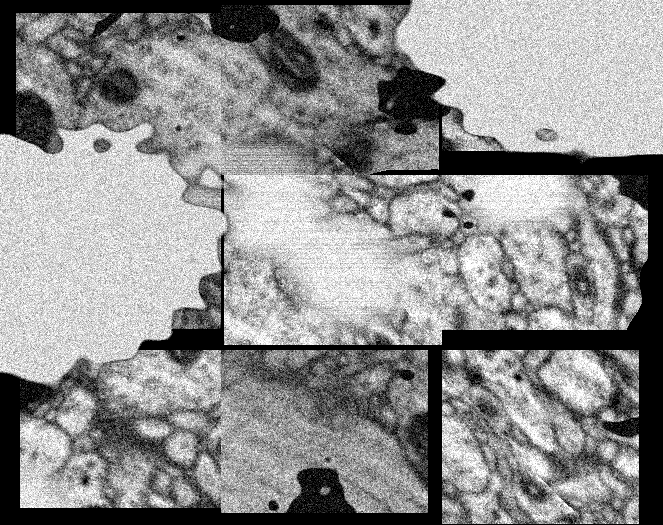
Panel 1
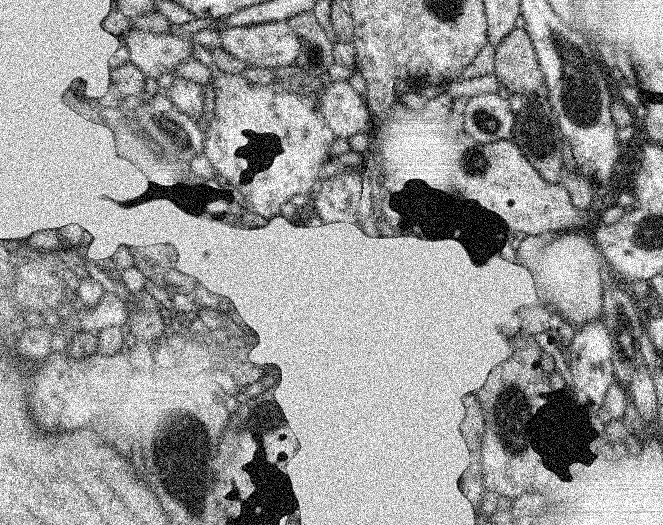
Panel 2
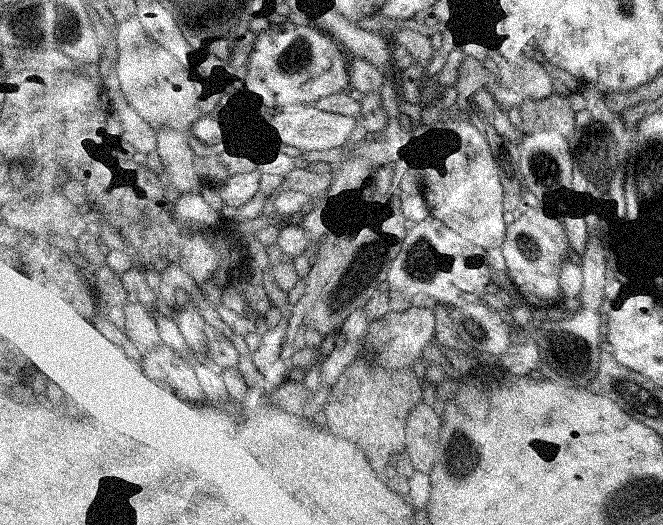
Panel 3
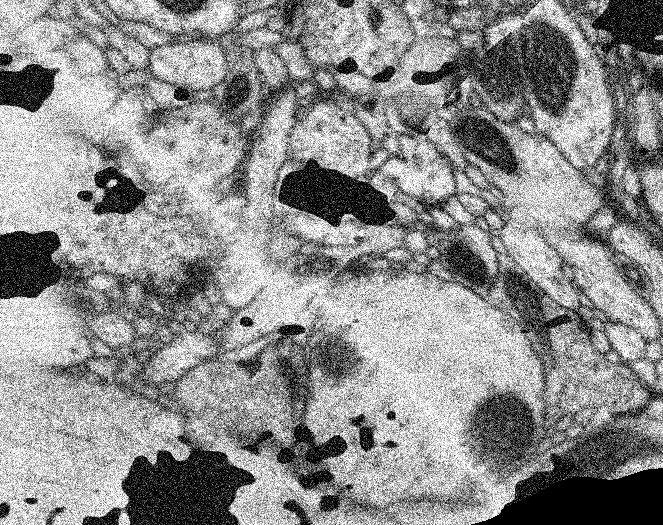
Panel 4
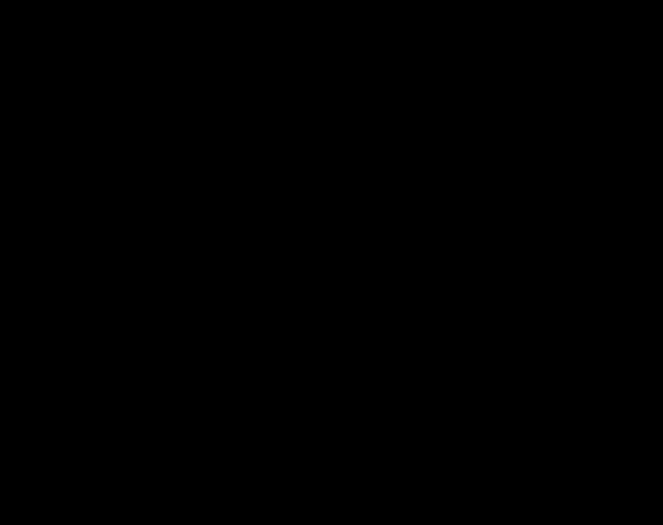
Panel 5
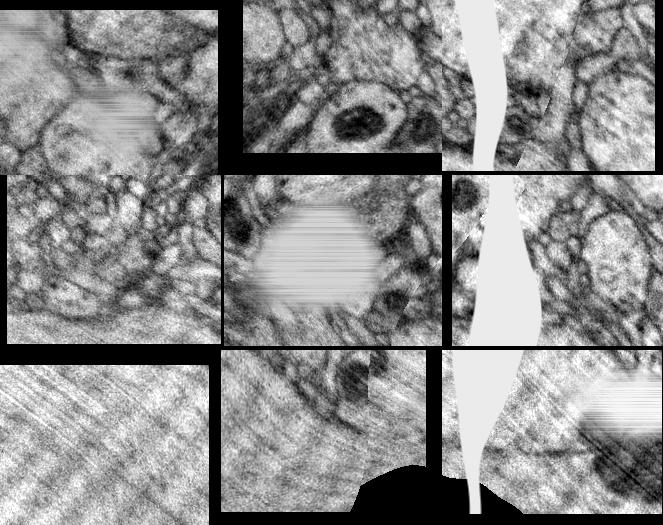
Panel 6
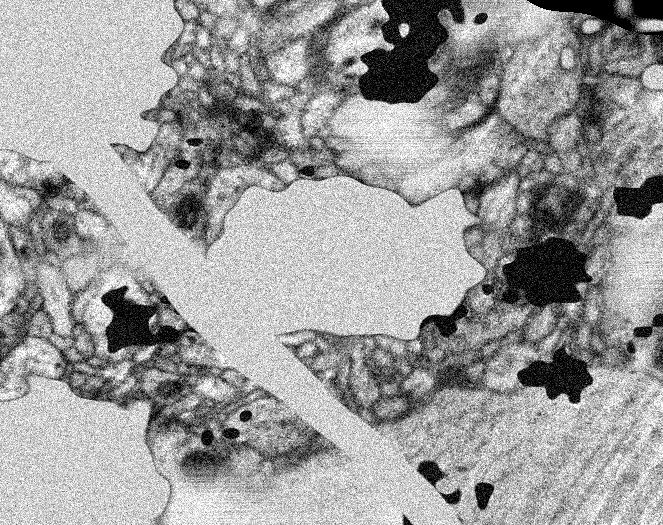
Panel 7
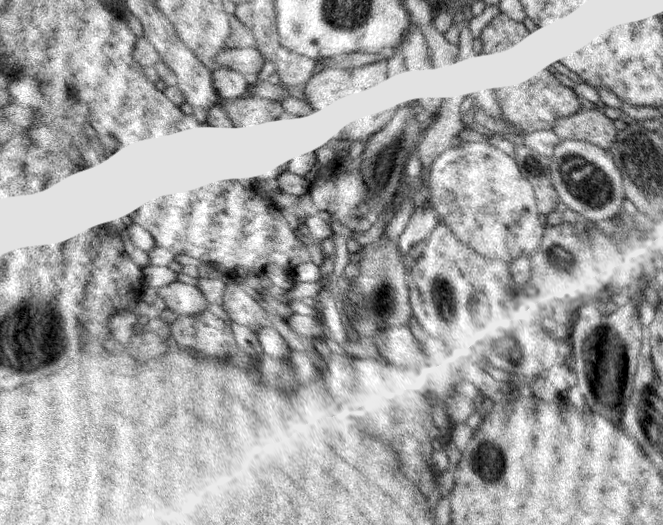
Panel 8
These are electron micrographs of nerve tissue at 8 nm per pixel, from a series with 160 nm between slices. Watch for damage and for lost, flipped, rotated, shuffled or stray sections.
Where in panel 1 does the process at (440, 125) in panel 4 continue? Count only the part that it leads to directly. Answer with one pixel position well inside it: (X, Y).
(208, 477)

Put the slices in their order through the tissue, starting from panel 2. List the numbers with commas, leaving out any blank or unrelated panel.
2, 1, 4, 8, 3, 7, 6

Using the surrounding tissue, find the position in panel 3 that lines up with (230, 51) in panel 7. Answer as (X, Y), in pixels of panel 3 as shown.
(408, 37)

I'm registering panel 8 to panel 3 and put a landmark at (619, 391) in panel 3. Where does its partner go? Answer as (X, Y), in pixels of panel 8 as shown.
(649, 415)

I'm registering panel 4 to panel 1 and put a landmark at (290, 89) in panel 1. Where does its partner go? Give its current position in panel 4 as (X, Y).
(547, 390)

